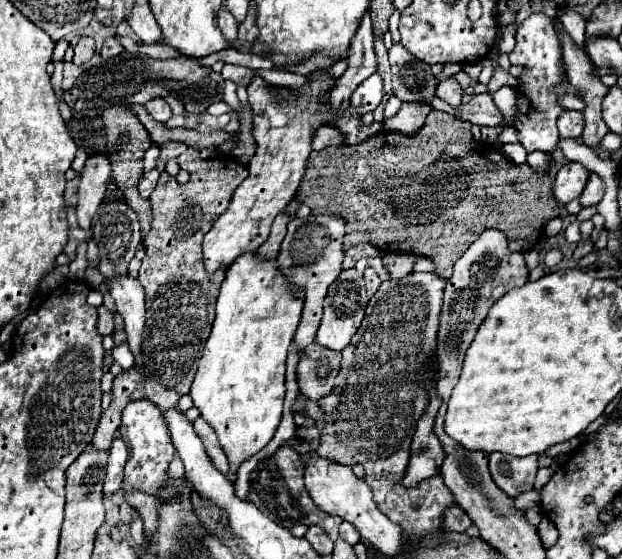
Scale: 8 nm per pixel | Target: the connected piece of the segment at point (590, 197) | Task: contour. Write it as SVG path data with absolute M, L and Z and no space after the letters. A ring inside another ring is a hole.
M589 173L589 179L587 179L587 185L579 197L581 205L587 207L587 205L597 205L601 201L605 193L605 181L597 175L597 173Z

